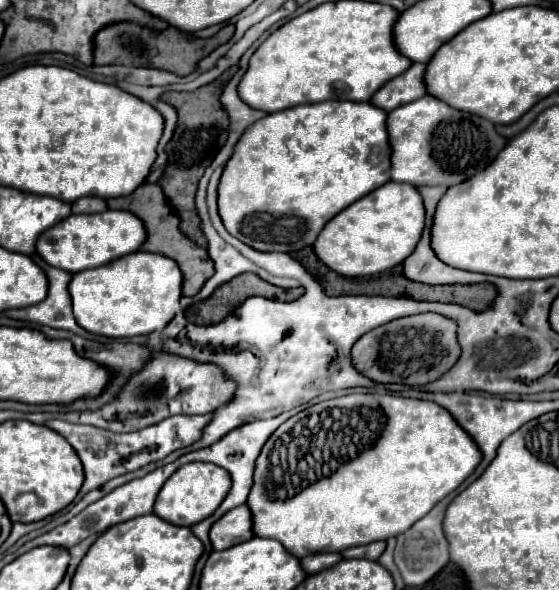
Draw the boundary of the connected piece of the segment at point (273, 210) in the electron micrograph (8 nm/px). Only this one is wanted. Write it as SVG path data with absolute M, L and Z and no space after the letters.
M368 102L300 104L254 122L226 162L218 186L218 210L226 230L260 252L298 252L312 246L322 228L344 208L390 180L390 146L386 146L386 112Z

